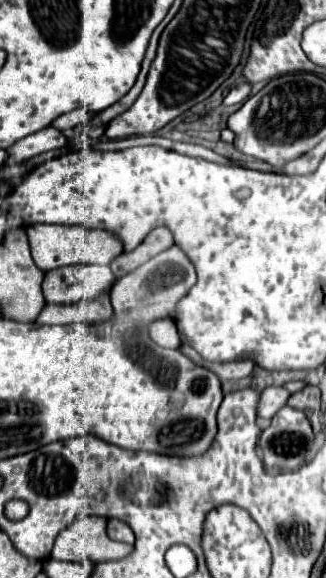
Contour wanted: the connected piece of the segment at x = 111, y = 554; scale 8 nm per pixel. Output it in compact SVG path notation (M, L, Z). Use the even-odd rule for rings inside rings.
M83 517L73 521L55 539L55 557L61 561L113 561L127 557L133 545L111 541L105 533L107 519Z

